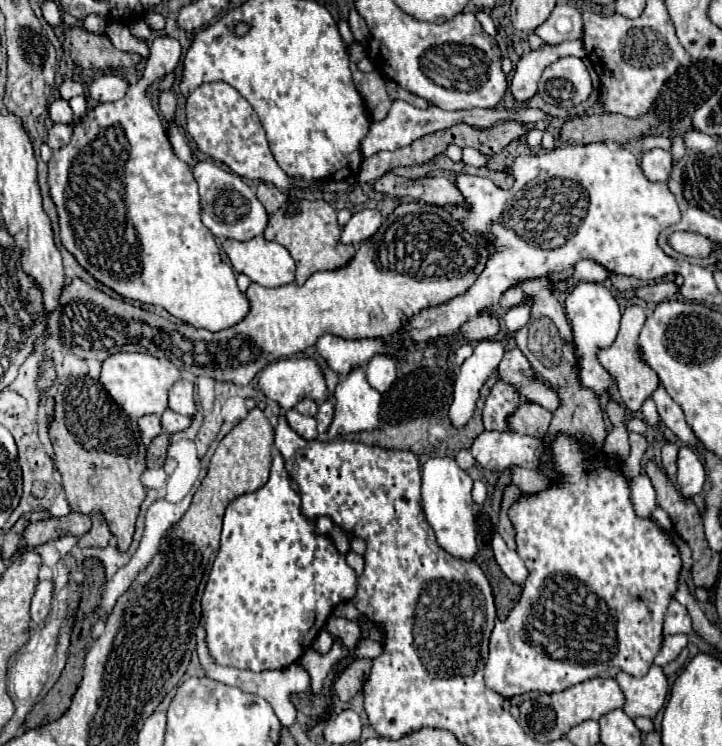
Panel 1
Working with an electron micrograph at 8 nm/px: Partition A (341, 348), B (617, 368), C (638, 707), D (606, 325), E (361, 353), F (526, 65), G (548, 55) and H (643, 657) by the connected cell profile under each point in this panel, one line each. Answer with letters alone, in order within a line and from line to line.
A E
B
C
D
F G
H

